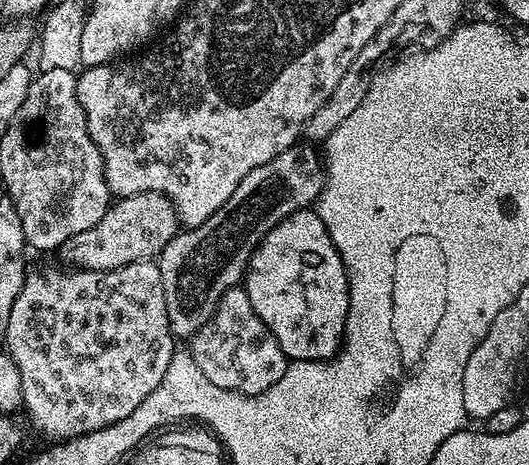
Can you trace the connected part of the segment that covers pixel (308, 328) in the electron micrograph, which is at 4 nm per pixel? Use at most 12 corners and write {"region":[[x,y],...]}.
{"region":[[312,208],[283,218],[243,288],[286,358],[341,348],[349,276]]}

